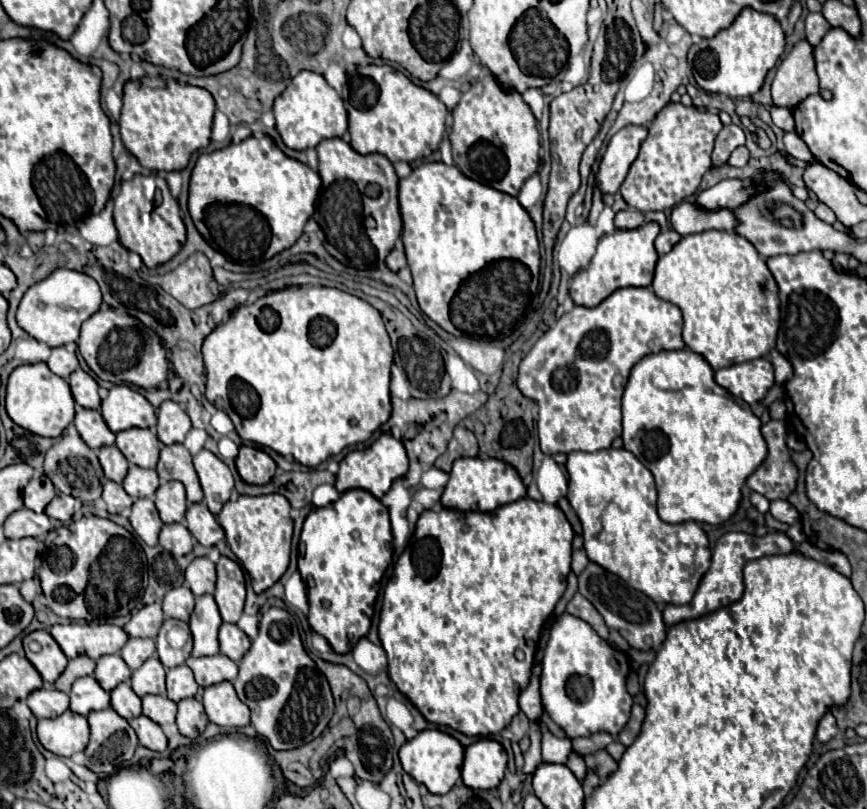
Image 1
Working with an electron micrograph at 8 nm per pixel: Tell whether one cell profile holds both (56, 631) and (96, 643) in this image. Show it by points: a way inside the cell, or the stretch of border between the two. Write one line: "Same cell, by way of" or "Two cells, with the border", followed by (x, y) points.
Same cell, by way of (93, 639)

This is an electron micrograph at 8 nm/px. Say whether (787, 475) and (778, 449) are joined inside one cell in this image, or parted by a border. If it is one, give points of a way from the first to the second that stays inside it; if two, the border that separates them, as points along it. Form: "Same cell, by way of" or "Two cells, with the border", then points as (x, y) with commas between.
Same cell, by way of (783, 463)

